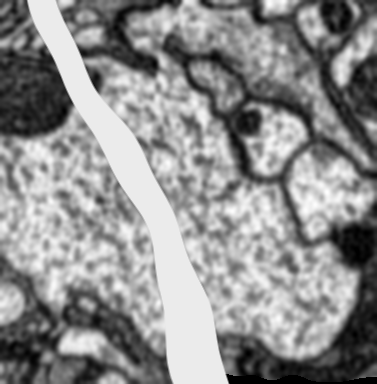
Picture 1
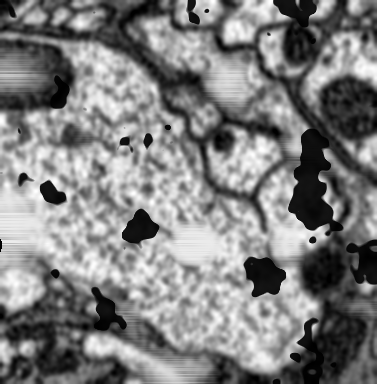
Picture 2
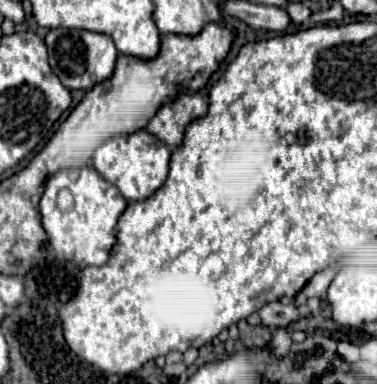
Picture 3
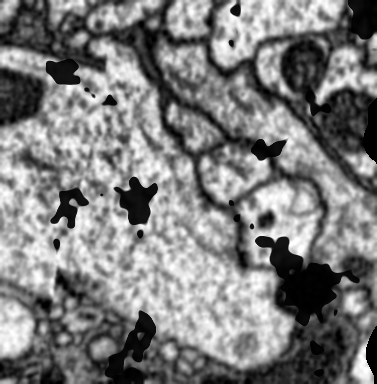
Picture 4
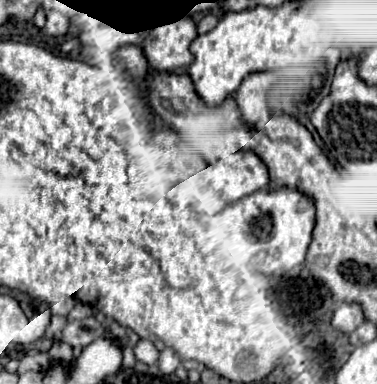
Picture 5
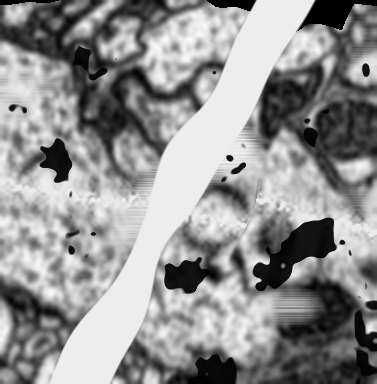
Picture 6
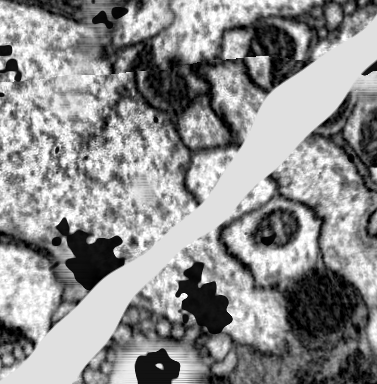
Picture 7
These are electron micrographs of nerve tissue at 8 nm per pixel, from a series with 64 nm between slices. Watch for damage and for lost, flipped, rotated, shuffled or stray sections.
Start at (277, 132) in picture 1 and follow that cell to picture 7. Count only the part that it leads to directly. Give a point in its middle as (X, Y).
(211, 174)

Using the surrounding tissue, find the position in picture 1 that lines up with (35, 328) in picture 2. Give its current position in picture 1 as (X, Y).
(7, 353)

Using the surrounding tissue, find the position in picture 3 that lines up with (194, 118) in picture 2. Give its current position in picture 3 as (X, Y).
(178, 121)

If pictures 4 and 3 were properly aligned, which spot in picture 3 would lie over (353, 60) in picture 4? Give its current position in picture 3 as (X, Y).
(19, 54)

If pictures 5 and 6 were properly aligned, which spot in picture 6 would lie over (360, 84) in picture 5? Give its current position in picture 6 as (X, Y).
(355, 84)

